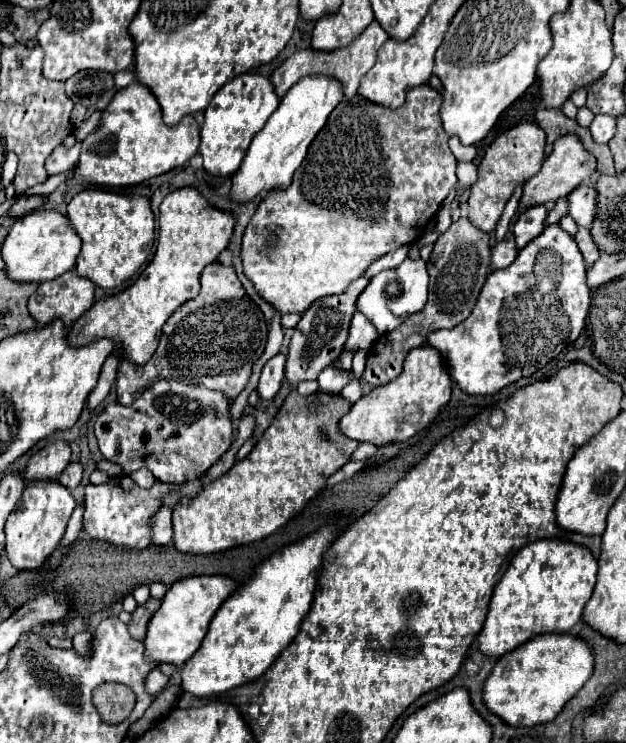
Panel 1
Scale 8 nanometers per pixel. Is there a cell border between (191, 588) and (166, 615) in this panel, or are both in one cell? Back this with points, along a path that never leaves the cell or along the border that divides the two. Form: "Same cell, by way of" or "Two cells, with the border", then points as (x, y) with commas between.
Same cell, by way of (176, 600)

